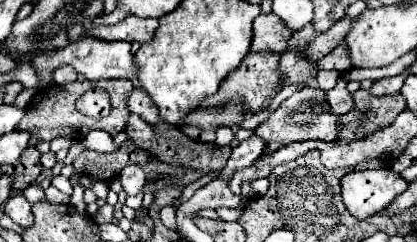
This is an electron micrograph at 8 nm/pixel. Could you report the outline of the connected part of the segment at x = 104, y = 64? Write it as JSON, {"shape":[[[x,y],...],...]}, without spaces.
{"shape":[[[81,37],[81,41],[65,45],[65,49],[53,49],[53,53],[39,53],[31,59],[31,67],[37,71],[39,85],[47,87],[53,83],[53,71],[61,65],[71,65],[77,73],[83,73],[89,81],[99,79],[133,79],[137,67],[133,65],[131,43],[127,41],[97,41],[97,37]]]}

